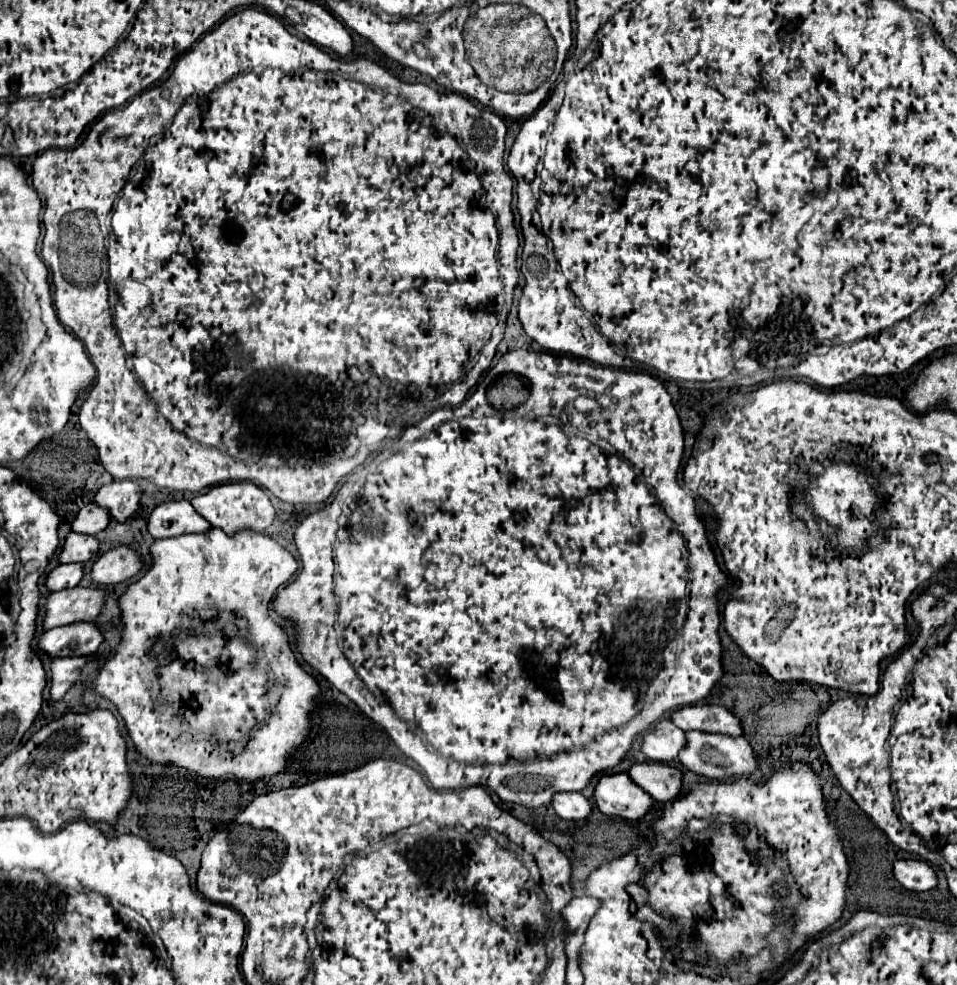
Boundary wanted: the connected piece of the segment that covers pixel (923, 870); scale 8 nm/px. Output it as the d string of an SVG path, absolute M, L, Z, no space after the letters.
M898 859L894 861L896 881L910 891L928 891L936 887L934 869L920 859Z

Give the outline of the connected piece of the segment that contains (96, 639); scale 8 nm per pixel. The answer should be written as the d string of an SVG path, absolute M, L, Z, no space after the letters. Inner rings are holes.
M76 621L70 625L46 631L38 645L54 657L76 657L94 653L104 641L104 633L90 621Z

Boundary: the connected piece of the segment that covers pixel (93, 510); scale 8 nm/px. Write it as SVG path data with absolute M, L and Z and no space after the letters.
M90 501L80 509L72 523L72 531L84 533L84 535L96 535L110 523L110 509L104 509L102 505L96 505Z

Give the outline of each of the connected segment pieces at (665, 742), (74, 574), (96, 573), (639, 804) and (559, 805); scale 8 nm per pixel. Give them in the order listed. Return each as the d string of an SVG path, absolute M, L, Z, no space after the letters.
M670 719L660 721L652 731L644 733L642 751L648 759L668 763L678 757L678 753L686 747L686 733L678 729Z
M66 563L58 565L46 579L46 585L50 591L62 591L68 587L76 587L82 581L84 565L82 563Z
M120 545L118 549L106 551L92 567L92 579L98 585L110 585L126 581L140 573L142 555L130 549L128 545Z
M628 773L602 777L596 787L596 805L606 815L618 815L624 819L642 819L652 813L656 801L650 793L634 785Z
M556 793L552 807L556 809L556 813L562 819L570 819L570 821L580 821L590 817L594 803L584 797L582 793Z

